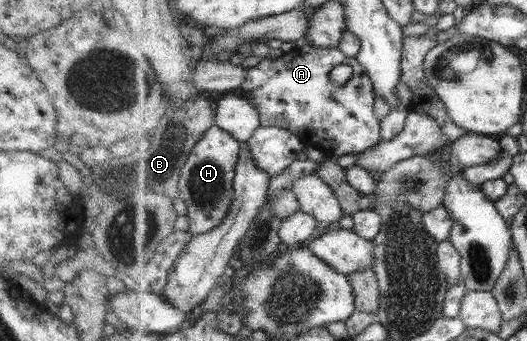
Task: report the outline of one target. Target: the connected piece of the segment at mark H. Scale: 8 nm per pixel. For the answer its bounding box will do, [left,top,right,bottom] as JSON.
[179,124,242,237]

